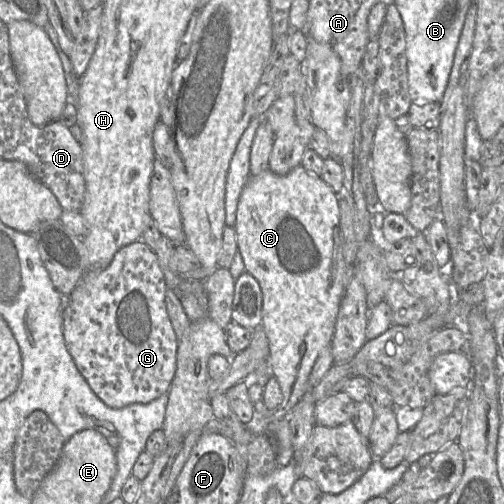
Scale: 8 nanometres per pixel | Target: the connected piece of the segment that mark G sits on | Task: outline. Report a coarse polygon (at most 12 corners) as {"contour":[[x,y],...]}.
{"contour":[[137,240],[66,297],[66,347],[110,408],[169,390],[178,339]]}

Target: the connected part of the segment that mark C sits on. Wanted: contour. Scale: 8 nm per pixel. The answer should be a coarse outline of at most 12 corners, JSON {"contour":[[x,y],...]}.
{"contour":[[250,175],[238,252],[292,410],[344,297],[339,198]]}

